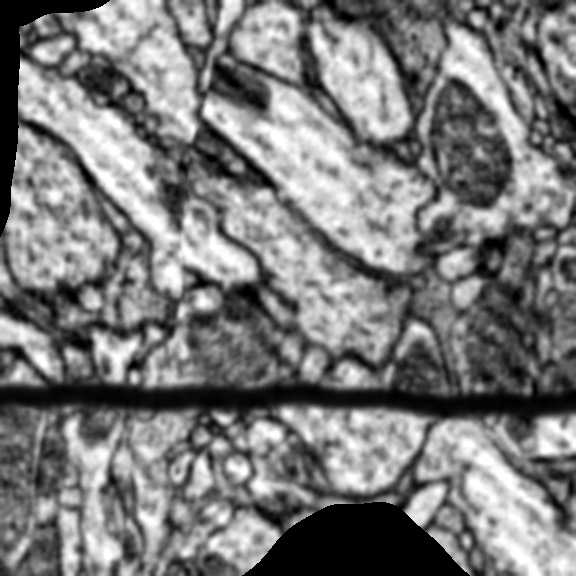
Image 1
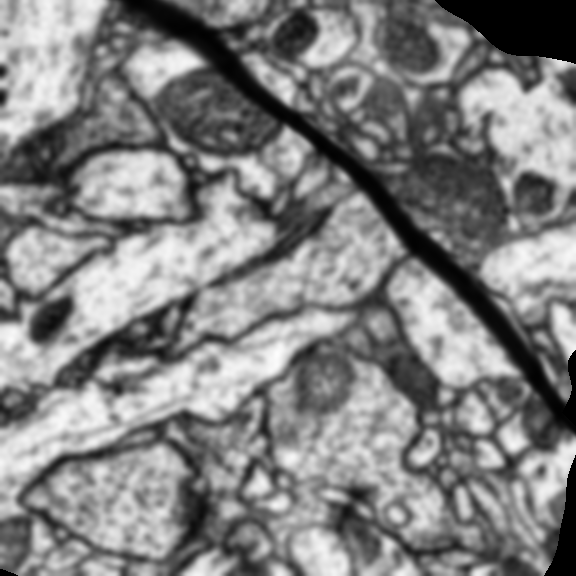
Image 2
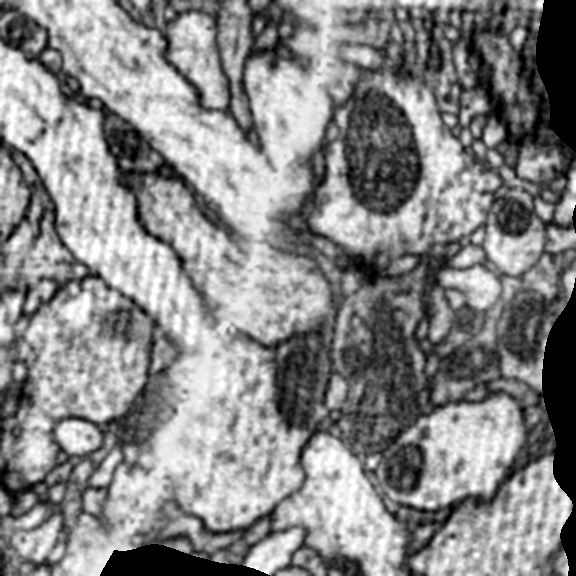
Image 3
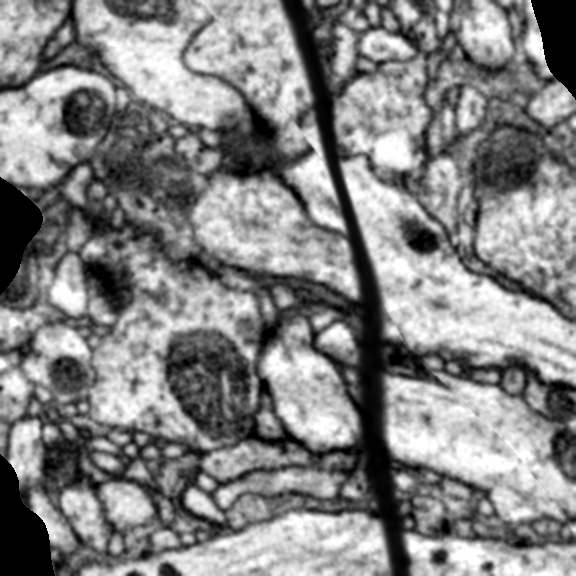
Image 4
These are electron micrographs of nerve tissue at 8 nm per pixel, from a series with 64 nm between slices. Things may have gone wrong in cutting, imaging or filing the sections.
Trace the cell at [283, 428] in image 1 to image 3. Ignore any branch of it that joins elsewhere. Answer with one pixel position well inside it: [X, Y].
[130, 477]

